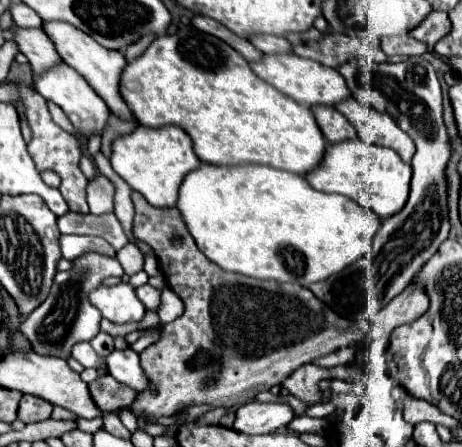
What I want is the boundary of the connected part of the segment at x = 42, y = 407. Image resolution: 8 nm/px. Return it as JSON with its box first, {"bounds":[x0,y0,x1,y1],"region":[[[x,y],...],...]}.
{"bounds":[18,395,52,423],"region":[[[26,395],[20,399],[20,407],[18,407],[18,419],[22,423],[36,423],[36,421],[44,421],[50,419],[52,415],[52,405],[46,403],[44,399],[38,399],[34,395]]]}

